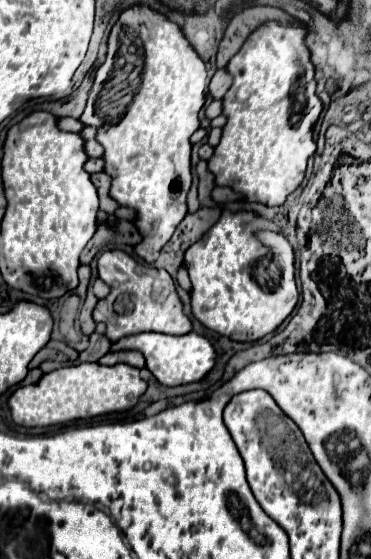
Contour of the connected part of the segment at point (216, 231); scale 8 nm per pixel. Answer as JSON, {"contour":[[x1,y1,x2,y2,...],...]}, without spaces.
{"contour":[[224,210,218,222,198,240,190,246,188,256,184,258,184,264,188,268,188,276,192,282,190,290,190,304,192,314,198,318,206,328,218,332,222,336,228,336,236,342,256,342,264,338,266,334,272,334,294,310,298,302,298,288,294,280,294,250,288,244,286,246,286,258,274,260,272,252,264,248,256,240,256,230,274,230,280,232,276,224,270,220,262,220,254,216,252,212,230,212]]}

